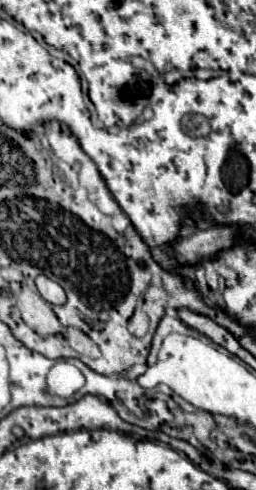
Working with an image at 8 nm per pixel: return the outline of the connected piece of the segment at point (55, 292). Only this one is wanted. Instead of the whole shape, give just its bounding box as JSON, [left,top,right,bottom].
[35,275,65,305]

